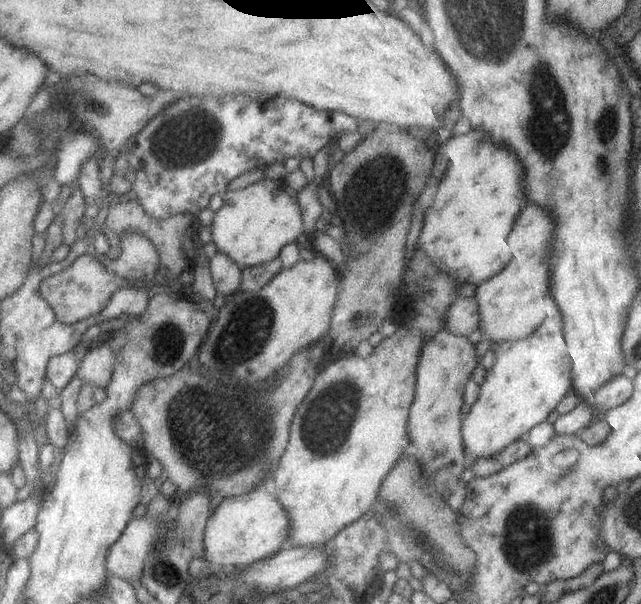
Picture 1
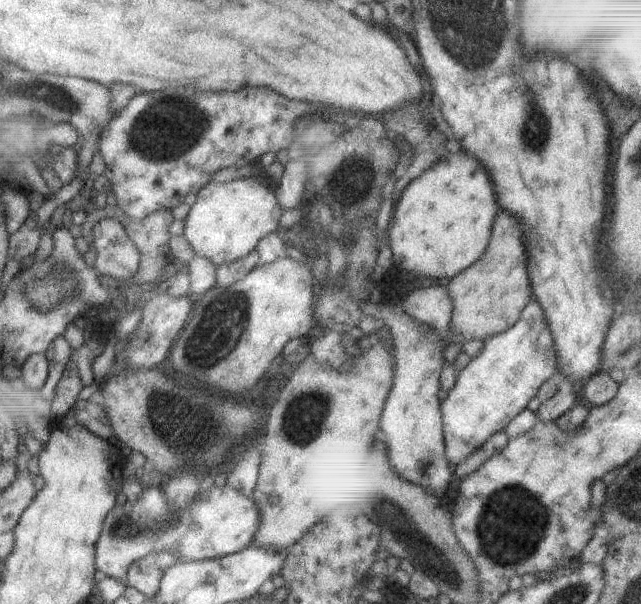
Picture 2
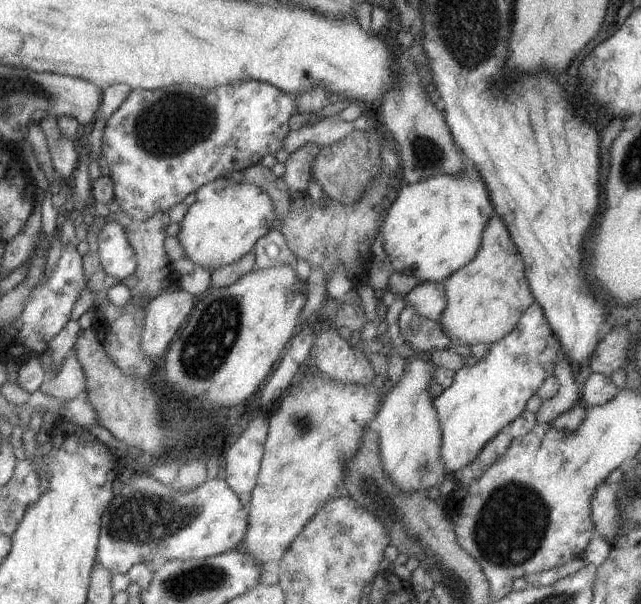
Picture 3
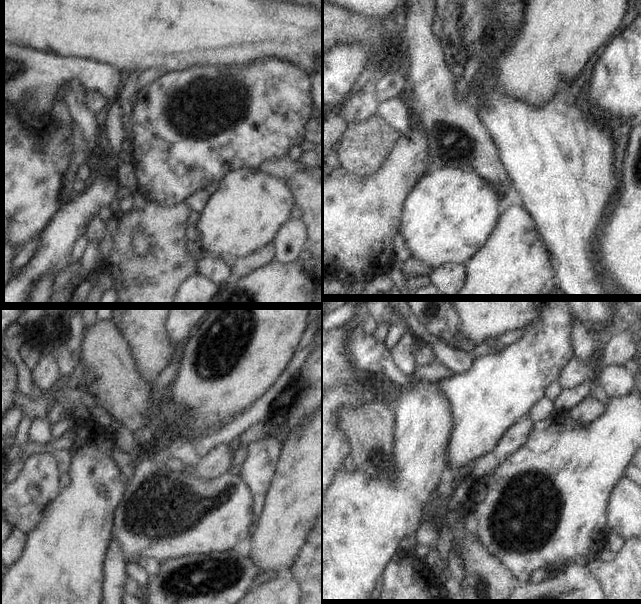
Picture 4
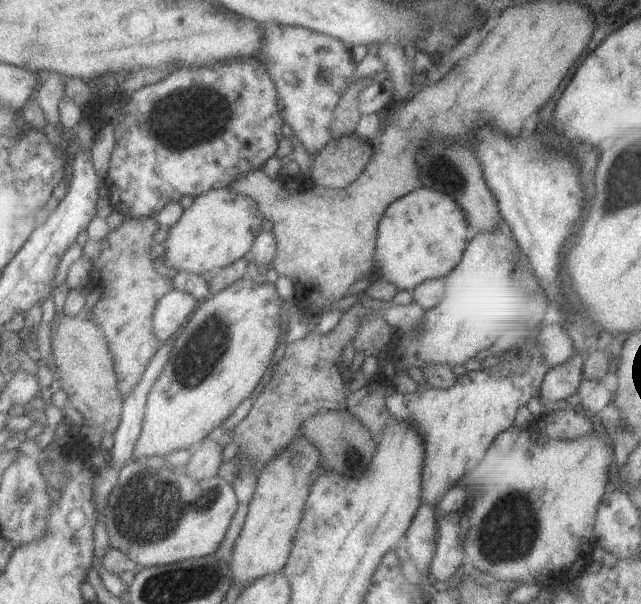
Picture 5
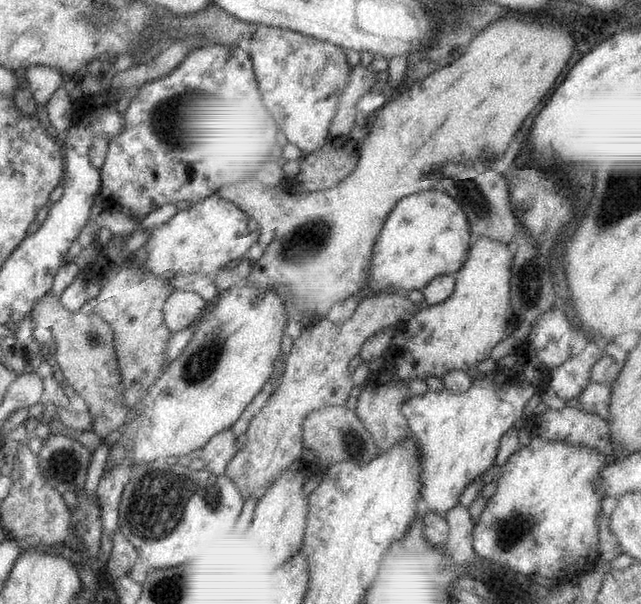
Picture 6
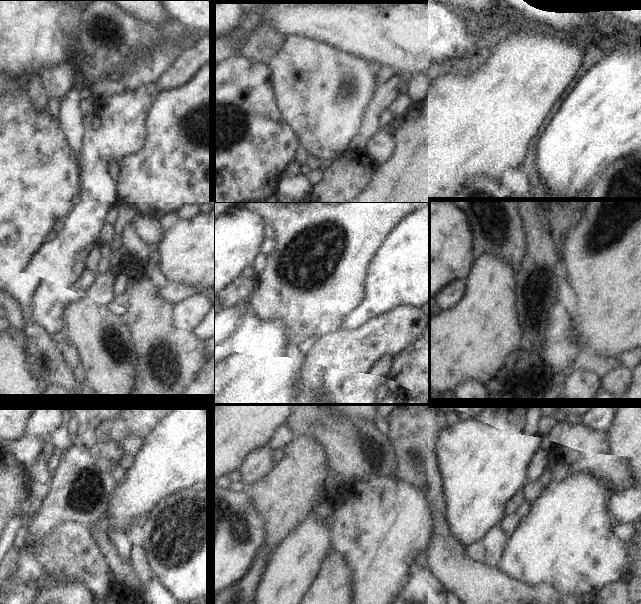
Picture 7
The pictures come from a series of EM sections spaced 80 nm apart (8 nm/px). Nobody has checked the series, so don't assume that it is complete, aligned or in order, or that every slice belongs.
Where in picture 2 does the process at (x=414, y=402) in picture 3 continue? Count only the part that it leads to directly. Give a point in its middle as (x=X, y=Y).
(x=410, y=425)

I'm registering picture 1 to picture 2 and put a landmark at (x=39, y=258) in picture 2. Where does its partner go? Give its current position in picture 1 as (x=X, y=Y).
(x=61, y=260)

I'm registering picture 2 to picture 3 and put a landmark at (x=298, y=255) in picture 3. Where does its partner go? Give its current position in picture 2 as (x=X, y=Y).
(x=298, y=255)

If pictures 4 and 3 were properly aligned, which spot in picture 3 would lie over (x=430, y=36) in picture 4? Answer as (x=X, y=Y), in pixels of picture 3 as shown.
(x=405, y=53)

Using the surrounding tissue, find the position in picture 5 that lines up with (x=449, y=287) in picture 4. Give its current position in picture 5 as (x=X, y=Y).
(x=428, y=304)

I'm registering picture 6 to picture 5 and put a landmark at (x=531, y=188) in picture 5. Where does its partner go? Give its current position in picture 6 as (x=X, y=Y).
(x=538, y=186)

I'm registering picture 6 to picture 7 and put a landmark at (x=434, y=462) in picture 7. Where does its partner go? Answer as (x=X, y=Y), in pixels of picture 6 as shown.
(x=406, y=440)

